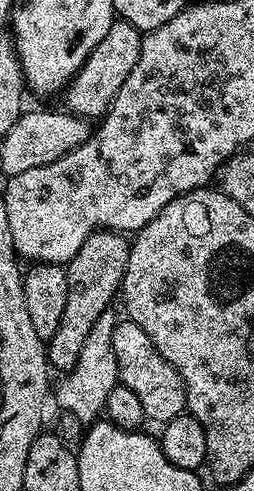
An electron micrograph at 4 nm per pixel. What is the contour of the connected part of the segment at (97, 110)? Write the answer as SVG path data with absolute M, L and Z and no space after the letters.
M116 19L109 26L105 38L89 54L89 58L83 67L79 69L74 78L69 81L65 89L67 96L66 111L72 116L82 116L84 118L102 118L106 116L111 103L115 101L117 90L129 78L133 66L137 66L137 58L141 54L144 33L140 32L129 22Z

